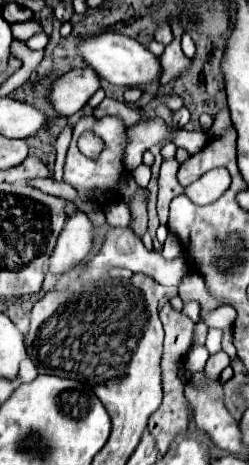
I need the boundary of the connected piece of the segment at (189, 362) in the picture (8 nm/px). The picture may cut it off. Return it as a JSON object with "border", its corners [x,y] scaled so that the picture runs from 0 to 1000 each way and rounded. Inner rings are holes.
{"border":[[[779,744],[755,753],[747,770],[739,770],[739,791],[779,804],[779,800],[811,800],[819,783],[835,774],[835,753],[819,753],[819,744]]]}

